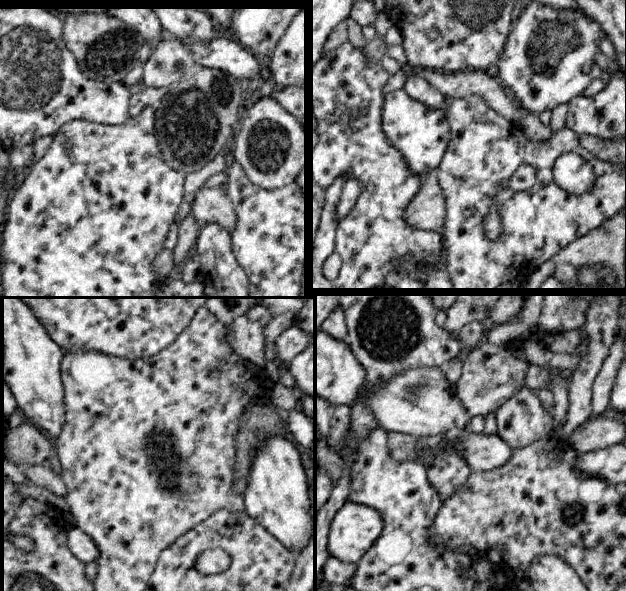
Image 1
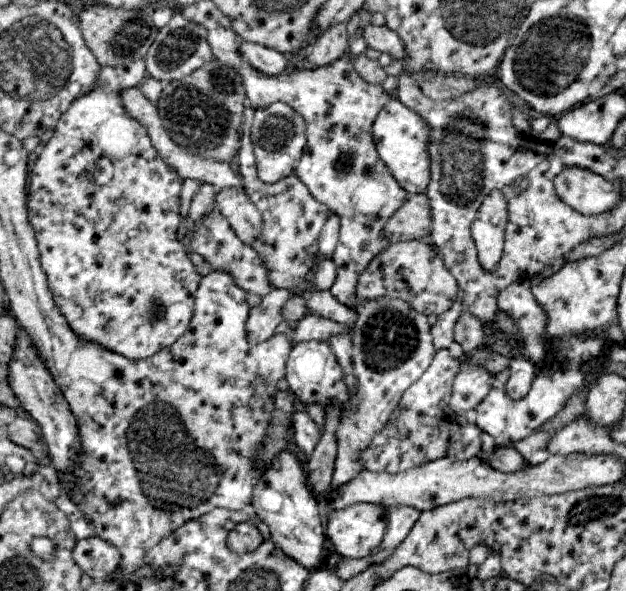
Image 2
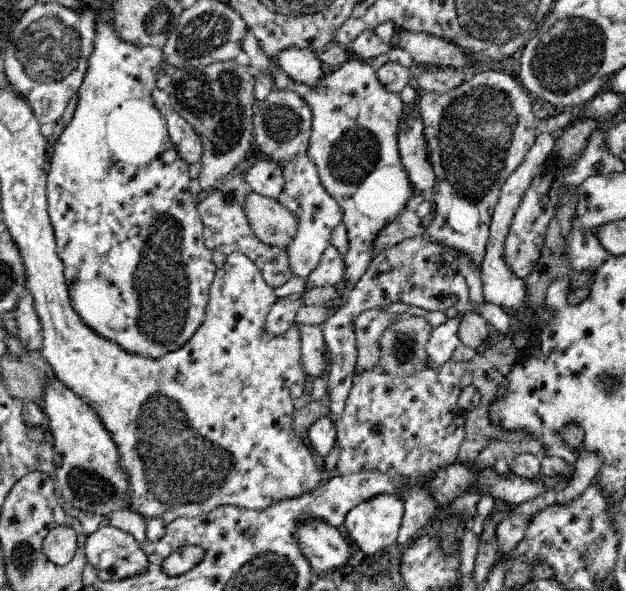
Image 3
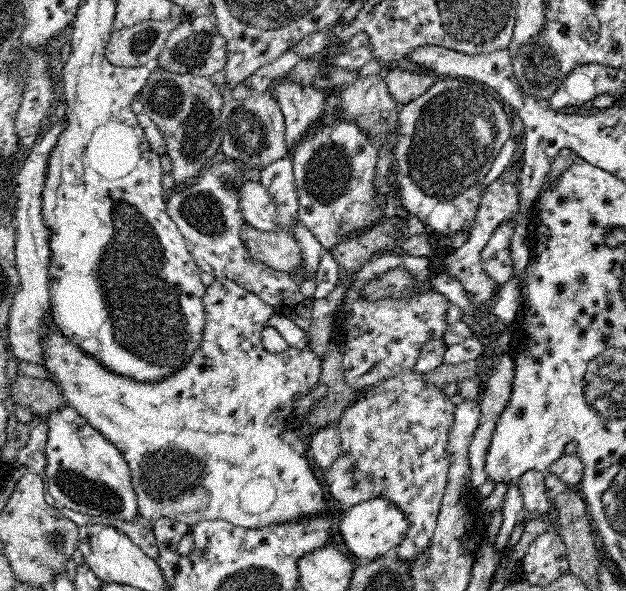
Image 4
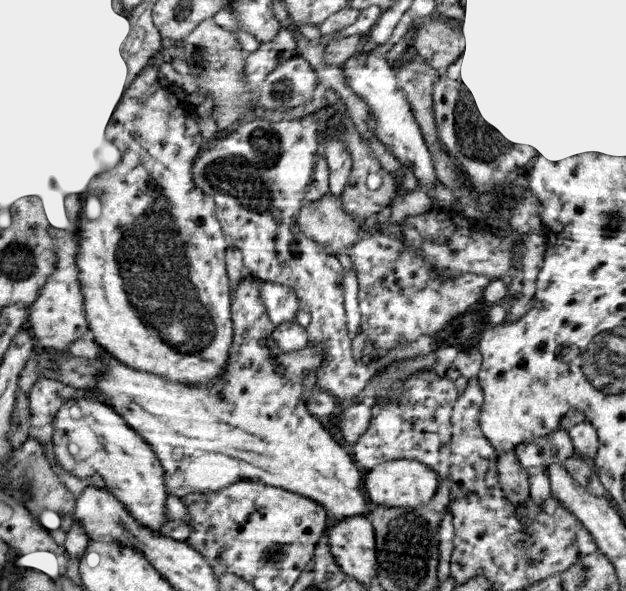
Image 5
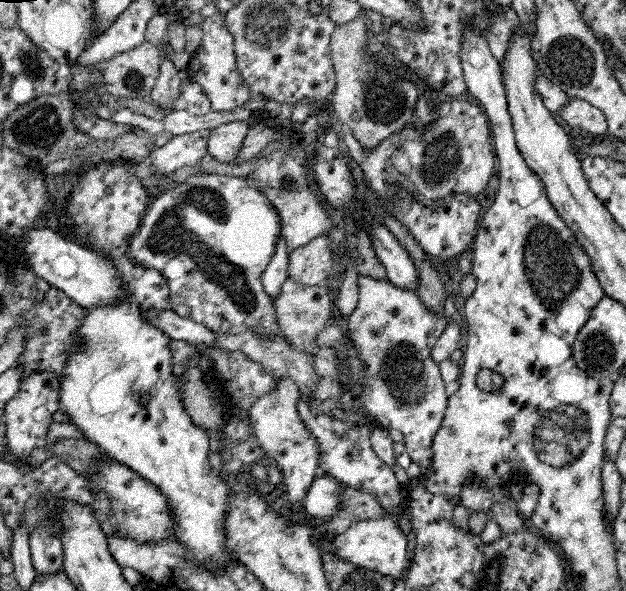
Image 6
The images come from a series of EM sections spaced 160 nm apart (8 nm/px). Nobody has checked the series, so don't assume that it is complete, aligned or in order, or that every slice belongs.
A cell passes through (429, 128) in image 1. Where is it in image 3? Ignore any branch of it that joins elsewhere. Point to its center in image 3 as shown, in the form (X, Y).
(410, 138)

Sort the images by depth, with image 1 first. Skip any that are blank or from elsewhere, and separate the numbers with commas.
1, 2, 3, 4, 5, 6

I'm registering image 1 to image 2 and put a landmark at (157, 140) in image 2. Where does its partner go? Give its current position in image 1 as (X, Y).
(147, 149)

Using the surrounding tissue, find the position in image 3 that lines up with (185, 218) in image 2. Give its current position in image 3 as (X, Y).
(200, 211)

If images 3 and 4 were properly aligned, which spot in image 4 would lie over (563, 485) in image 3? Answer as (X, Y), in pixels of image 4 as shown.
(559, 487)

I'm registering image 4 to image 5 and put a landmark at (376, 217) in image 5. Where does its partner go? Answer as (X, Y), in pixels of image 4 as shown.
(345, 257)

